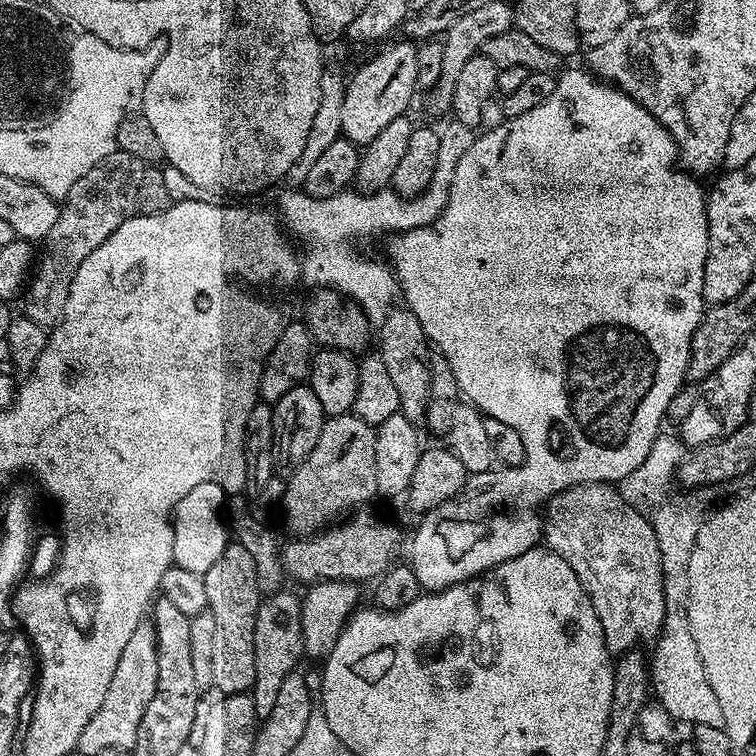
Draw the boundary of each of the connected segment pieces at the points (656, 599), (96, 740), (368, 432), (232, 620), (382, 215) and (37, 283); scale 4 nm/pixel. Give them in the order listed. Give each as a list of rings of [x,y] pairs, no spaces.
[[[615,483],[579,484],[552,497],[546,505],[546,515],[542,520],[542,540],[552,551],[566,558],[574,574],[578,574],[602,622],[609,652],[623,654],[640,646],[643,640],[652,642],[657,639],[666,618],[664,559],[656,532],[647,516],[624,499]]]
[[[142,622],[130,634],[122,655],[118,658],[118,666],[114,666],[114,674],[110,678],[110,686],[106,686],[106,698],[90,718],[80,734],[79,747],[85,748],[88,754],[112,745],[132,746],[136,742],[138,722],[142,718],[142,710],[148,702],[158,680],[158,652],[156,650],[156,631],[151,623]]]
[[[349,414],[325,419],[322,434],[318,434],[318,446],[310,450],[308,457],[286,480],[282,513],[296,531],[293,533],[311,534],[323,529],[341,514],[367,505],[364,503],[377,495],[375,441],[376,428],[361,416]]]
[[[232,542],[214,566],[203,575],[206,582],[207,611],[214,614],[214,670],[211,683],[219,691],[247,693],[256,677],[254,658],[254,618],[262,599],[255,558],[245,545]]]
[[[452,118],[445,128],[439,129],[439,133],[438,166],[434,170],[434,178],[430,178],[430,186],[426,186],[426,190],[417,196],[399,196],[391,190],[345,190],[330,194],[330,198],[314,198],[296,186],[273,186],[267,189],[266,196],[273,204],[271,207],[282,217],[287,231],[308,240],[308,257],[302,260],[303,283],[314,284],[312,286],[317,289],[332,289],[353,300],[365,312],[372,326],[383,324],[397,303],[398,281],[395,271],[383,259],[371,260],[363,256],[352,245],[352,240],[368,240],[383,232],[399,234],[411,228],[427,228],[436,223],[448,201],[450,182],[454,182],[458,161],[462,154],[466,154],[466,150],[470,150],[474,129]]]
[[[116,149],[98,162],[89,173],[78,178],[78,181],[74,182],[74,186],[70,186],[70,190],[62,197],[58,222],[54,222],[50,234],[46,234],[39,245],[38,259],[35,261],[30,283],[22,292],[23,315],[29,316],[34,322],[45,326],[55,326],[59,322],[60,315],[66,310],[70,282],[74,282],[74,274],[78,274],[78,266],[82,266],[83,260],[88,255],[94,254],[94,250],[98,250],[98,246],[102,246],[102,242],[106,242],[106,238],[110,238],[110,234],[114,234],[114,230],[118,230],[118,226],[122,226],[122,222],[126,222],[132,216],[141,215],[137,205],[137,193],[140,190],[139,184],[145,170],[145,161]]]

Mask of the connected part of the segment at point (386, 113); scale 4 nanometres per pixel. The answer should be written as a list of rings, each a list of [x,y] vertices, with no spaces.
[[[404,38],[391,44],[384,46],[389,48],[382,49],[373,60],[366,61],[353,76],[351,73],[347,81],[342,102],[342,136],[357,146],[369,144],[389,122],[405,115],[412,95],[417,95],[417,45]]]

